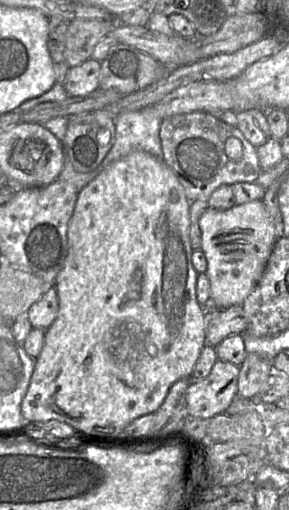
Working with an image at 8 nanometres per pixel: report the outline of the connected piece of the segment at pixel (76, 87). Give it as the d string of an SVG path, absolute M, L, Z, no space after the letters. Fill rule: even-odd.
M89 58L68 69L63 88L70 97L85 96L99 88L101 63Z

